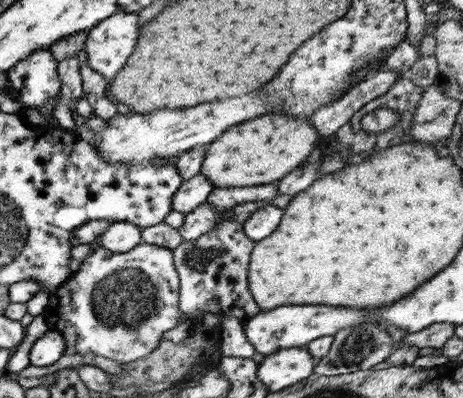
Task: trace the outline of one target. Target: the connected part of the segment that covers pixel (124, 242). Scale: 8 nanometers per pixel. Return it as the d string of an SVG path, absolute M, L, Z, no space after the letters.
M114 222L105 229L97 245L115 254L129 252L141 244L141 229L134 223Z

